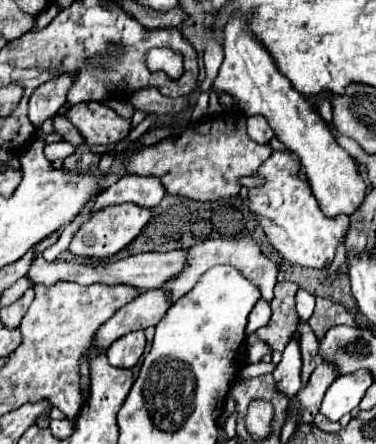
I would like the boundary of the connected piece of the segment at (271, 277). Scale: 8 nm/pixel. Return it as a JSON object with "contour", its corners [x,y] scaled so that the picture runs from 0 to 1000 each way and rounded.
{"contour":[[[670,523],[649,527],[644,536],[559,536],[559,541],[543,541],[521,554],[505,559],[505,572],[500,572],[500,604],[495,613],[484,613],[484,622],[468,622],[463,631],[452,631],[452,640],[436,640],[431,649],[452,653],[457,662],[457,680],[468,680],[479,667],[489,667],[495,658],[505,658],[516,649],[516,640],[532,631],[532,622],[543,613],[553,613],[564,599],[574,595],[612,595],[622,604],[633,604],[697,662],[697,671],[707,680],[723,676],[723,653],[734,644],[734,622],[739,622],[739,604],[734,595],[697,568],[697,559],[686,554],[686,545],[670,536]]]}

